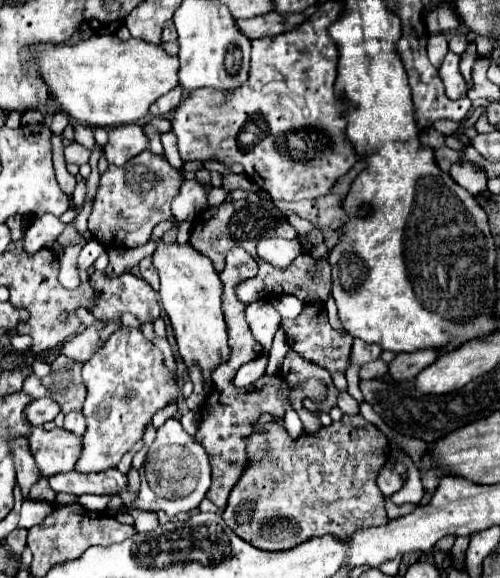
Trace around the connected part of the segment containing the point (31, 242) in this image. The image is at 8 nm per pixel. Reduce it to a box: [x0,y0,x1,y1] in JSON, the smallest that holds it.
[22,214,64,256]

